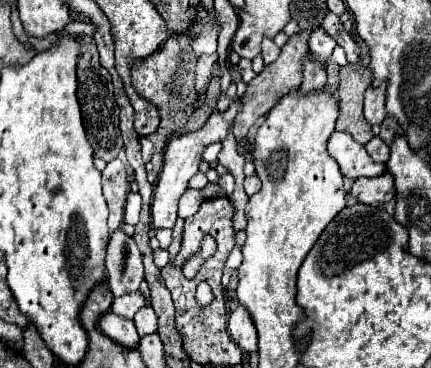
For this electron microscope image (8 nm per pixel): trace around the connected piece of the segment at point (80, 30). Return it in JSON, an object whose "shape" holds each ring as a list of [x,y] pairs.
{"shape":[[[71,20],[65,27],[64,30],[70,34],[87,34],[92,36],[94,27],[91,24],[76,22]]]}

